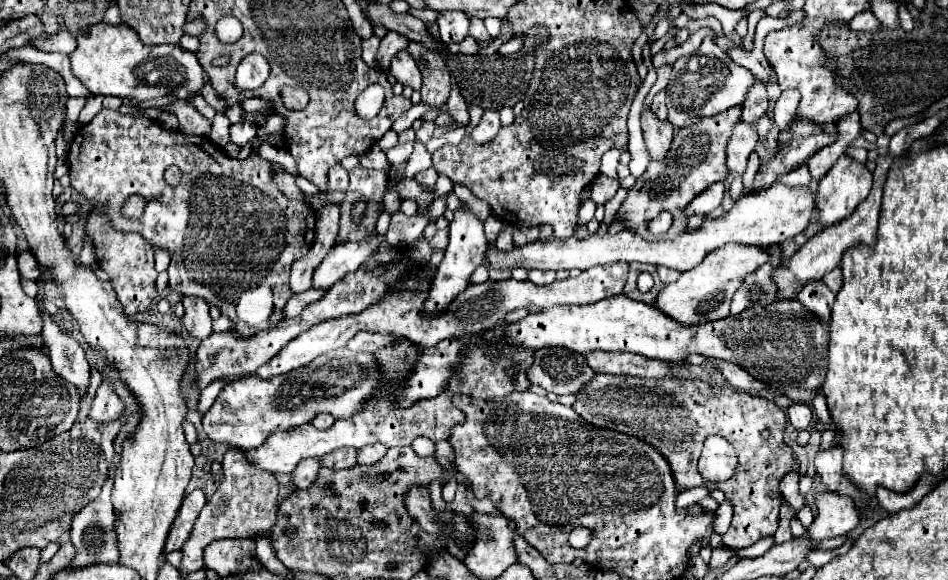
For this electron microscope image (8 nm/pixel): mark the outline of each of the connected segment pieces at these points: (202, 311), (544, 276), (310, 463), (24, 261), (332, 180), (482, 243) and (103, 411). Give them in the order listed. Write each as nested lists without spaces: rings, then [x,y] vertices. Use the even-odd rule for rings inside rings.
[[[183,296],[183,306],[185,306],[185,316],[181,322],[189,330],[189,334],[197,340],[209,338],[209,334],[213,334],[209,304],[197,296]]]
[[[529,270],[529,280],[531,282],[535,282],[535,284],[551,284],[553,280],[555,280],[555,272],[551,270],[551,272],[547,272],[547,270]]]
[[[307,458],[307,460],[303,460],[303,462],[295,468],[293,480],[295,480],[295,484],[297,484],[299,488],[307,488],[309,484],[315,482],[319,470],[321,470],[319,458]]]
[[[29,250],[19,252],[17,262],[19,262],[19,272],[21,272],[23,278],[39,280],[39,276],[41,276],[41,268],[37,266],[37,260],[33,258],[33,252],[29,252]]]
[[[341,164],[333,166],[329,170],[329,190],[341,190],[345,192],[349,186],[349,176],[347,176],[347,170],[343,170]]]
[[[465,204],[461,210],[455,210],[455,218],[449,224],[449,230],[451,230],[449,246],[445,250],[443,262],[437,268],[435,280],[429,290],[429,298],[425,300],[425,314],[441,314],[441,310],[447,310],[449,302],[453,302],[453,298],[457,298],[457,294],[461,294],[469,286],[469,278],[473,270],[485,262],[485,250],[489,242],[483,234],[483,224],[475,218],[475,214]]]
[[[103,380],[103,384],[99,386],[97,396],[93,400],[89,418],[93,418],[95,422],[111,422],[117,418],[117,414],[121,414],[123,408],[125,408],[125,402],[113,390],[111,380]]]

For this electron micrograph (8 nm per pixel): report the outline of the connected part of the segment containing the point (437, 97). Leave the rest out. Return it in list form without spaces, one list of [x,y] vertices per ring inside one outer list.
[[[409,42],[407,52],[413,56],[423,74],[423,88],[421,88],[423,104],[429,106],[445,104],[451,90],[451,76],[445,62],[433,50],[417,42]]]

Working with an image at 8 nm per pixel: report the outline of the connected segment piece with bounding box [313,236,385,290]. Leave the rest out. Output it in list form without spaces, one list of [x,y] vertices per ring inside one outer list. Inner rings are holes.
[[[377,236],[375,240],[361,240],[361,242],[339,242],[335,244],[323,262],[313,272],[313,288],[327,290],[335,282],[339,282],[347,272],[355,272],[371,254],[373,250],[385,240],[385,236]]]

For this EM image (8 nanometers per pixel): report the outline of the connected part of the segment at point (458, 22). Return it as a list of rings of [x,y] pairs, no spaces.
[[[443,12],[437,24],[441,40],[445,44],[457,44],[469,36],[469,18],[461,12]]]

